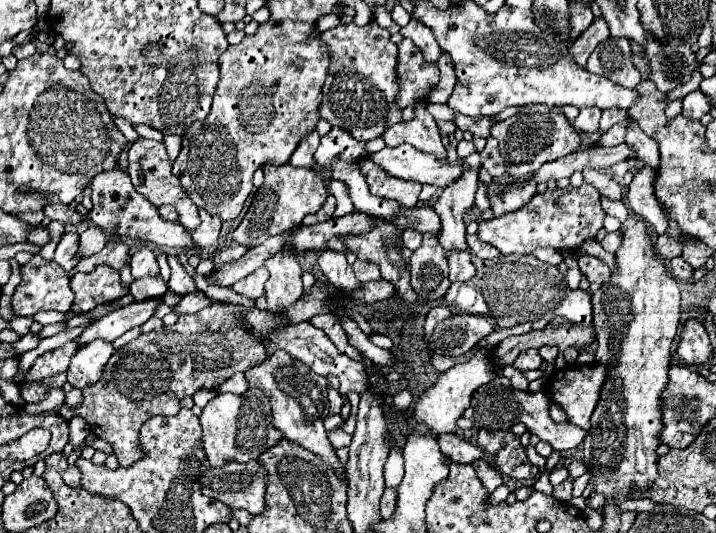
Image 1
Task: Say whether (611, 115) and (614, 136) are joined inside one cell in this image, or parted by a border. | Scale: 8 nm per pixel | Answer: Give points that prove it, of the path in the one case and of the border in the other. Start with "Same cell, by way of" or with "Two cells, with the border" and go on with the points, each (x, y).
Two cells, with the border (604, 132), (607, 132), (609, 129), (611, 129), (613, 125), (619, 124), (619, 121), (623, 121), (623, 119), (626, 119), (628, 116)

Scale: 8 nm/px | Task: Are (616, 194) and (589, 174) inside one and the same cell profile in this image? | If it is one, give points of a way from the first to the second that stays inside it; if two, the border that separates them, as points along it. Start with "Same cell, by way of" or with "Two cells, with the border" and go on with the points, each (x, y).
Same cell, by way of (601, 187)

